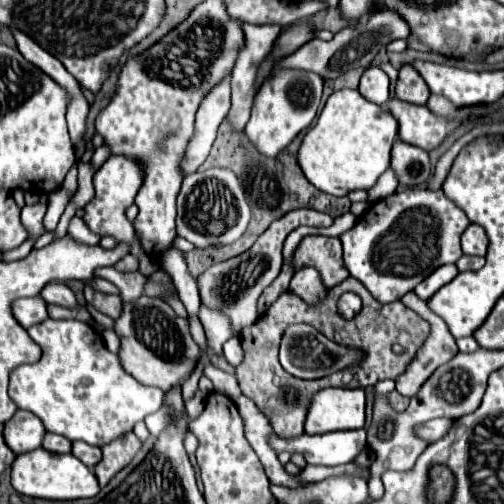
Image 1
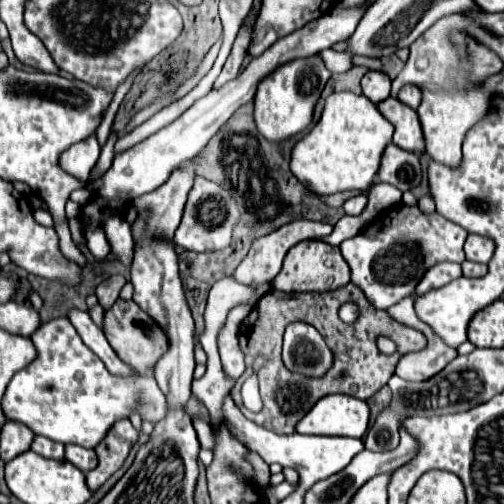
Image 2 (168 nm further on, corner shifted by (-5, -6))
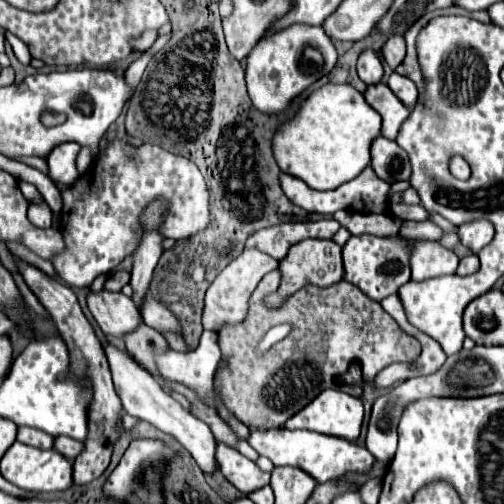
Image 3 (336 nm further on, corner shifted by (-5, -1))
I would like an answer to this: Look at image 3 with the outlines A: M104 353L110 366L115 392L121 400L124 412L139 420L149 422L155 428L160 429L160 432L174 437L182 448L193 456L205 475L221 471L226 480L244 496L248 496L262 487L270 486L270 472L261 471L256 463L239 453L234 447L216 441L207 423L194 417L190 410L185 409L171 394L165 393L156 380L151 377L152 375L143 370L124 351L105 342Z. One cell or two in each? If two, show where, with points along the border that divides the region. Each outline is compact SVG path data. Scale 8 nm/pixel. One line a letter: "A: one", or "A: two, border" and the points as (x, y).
A: two, border (217, 441), (215, 459), (220, 470)

